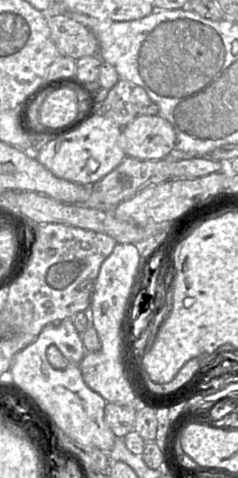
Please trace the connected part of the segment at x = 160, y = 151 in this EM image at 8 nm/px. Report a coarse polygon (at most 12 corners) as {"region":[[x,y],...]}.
{"region":[[138,115],[123,127],[124,151],[160,160],[175,151],[173,126]]}

